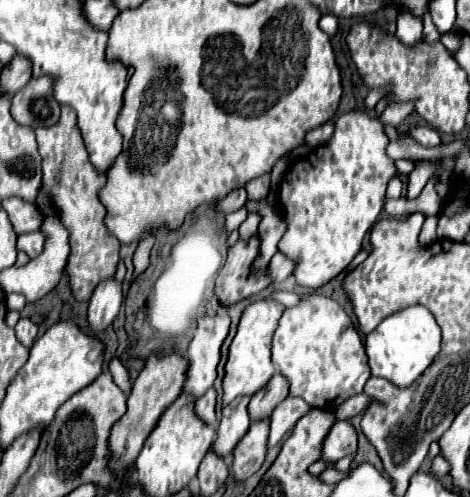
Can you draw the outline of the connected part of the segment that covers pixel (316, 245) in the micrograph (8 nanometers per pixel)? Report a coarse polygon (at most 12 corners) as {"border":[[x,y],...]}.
{"border":[[335,121],[289,163],[277,193],[279,251],[321,287],[361,251],[397,175],[385,125]]}

